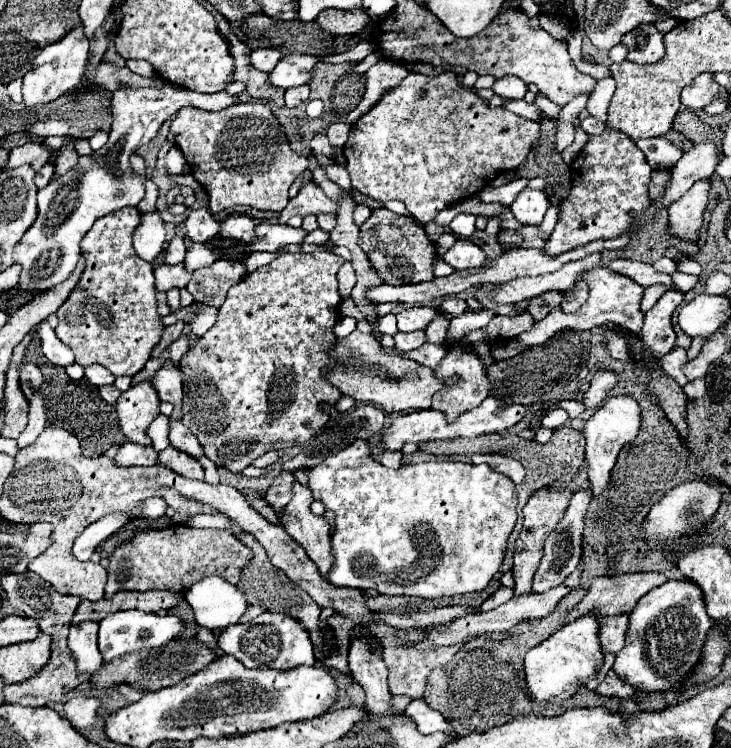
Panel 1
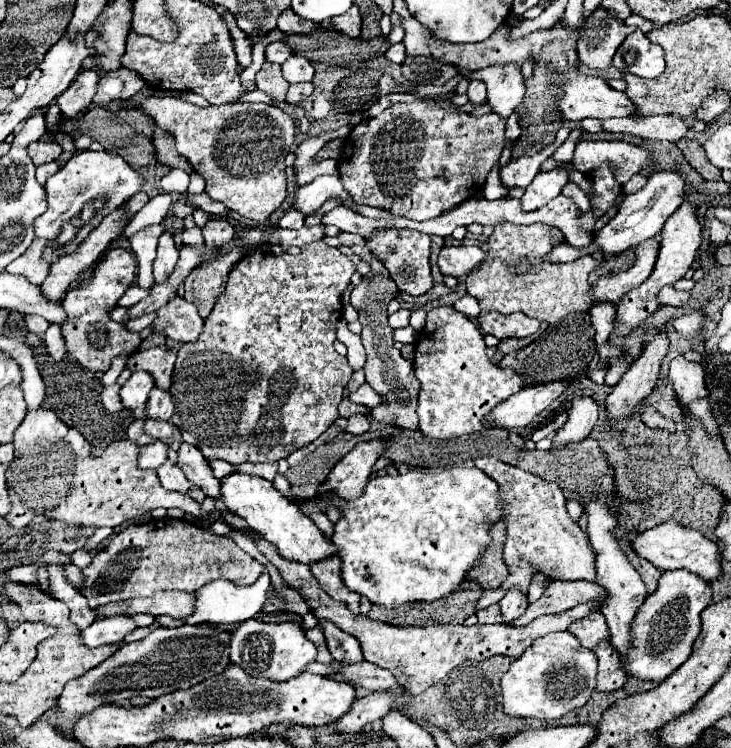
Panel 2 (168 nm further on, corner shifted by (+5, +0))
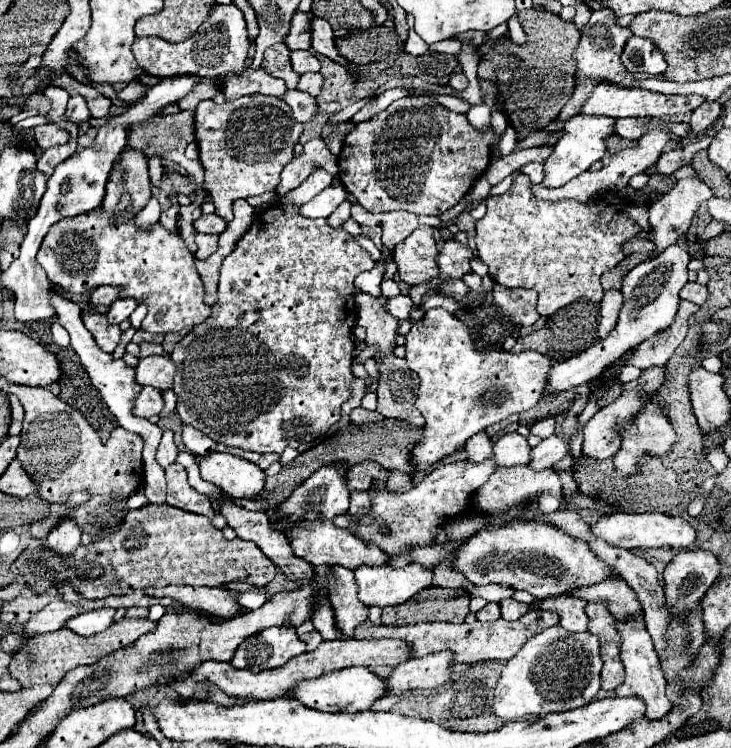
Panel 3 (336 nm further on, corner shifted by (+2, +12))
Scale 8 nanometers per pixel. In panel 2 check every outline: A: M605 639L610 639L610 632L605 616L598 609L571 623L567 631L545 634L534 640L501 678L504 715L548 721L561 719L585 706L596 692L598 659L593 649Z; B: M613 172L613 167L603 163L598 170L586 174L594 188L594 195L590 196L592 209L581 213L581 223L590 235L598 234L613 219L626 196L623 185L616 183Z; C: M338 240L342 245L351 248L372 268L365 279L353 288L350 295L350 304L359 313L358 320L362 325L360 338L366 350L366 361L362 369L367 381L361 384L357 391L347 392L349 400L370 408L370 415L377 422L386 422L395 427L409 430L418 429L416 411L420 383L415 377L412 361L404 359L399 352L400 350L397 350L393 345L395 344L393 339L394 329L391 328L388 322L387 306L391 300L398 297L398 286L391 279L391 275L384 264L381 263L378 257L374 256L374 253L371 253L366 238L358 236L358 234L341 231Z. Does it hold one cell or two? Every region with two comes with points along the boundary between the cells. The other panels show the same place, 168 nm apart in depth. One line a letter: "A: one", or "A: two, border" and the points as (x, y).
A: two, border (567, 631), (584, 647), (592, 649)
B: one
C: two, border (366, 381), (380, 397), (380, 401), (370, 409)

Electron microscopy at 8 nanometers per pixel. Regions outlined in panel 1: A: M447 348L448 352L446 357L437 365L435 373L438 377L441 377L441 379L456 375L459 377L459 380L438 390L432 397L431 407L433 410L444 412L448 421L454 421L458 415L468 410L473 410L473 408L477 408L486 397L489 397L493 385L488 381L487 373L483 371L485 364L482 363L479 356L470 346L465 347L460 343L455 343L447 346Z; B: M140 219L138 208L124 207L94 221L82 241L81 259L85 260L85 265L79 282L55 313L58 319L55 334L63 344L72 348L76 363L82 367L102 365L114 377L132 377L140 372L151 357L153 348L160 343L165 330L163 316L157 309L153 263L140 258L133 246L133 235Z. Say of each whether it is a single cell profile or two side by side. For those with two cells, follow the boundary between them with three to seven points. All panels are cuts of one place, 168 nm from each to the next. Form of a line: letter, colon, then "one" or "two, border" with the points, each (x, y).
A: one
B: one

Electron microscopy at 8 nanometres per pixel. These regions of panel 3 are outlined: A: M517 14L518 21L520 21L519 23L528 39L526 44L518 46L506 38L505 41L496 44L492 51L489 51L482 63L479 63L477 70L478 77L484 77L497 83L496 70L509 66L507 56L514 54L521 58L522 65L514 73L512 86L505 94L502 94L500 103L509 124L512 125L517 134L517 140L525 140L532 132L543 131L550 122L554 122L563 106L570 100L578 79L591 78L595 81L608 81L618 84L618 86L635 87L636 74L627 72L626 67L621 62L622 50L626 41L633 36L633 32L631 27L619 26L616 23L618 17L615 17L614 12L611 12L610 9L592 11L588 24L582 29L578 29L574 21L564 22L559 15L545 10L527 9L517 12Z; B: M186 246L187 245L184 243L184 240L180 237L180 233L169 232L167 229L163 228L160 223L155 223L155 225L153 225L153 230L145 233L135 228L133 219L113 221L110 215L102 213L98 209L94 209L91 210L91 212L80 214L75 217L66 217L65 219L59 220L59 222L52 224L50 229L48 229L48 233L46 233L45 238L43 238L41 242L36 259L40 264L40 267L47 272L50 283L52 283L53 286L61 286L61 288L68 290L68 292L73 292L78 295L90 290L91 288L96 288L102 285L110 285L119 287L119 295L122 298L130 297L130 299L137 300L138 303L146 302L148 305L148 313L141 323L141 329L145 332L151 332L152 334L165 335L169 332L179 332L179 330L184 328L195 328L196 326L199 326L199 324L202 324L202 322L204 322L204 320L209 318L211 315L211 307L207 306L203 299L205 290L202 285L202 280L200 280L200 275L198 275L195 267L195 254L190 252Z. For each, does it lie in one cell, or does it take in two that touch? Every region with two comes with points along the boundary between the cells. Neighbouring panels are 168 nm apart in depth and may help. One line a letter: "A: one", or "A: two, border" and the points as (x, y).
A: two, border (579, 29), (580, 37), (573, 53), (576, 64), (575, 76), (577, 79)
B: one

